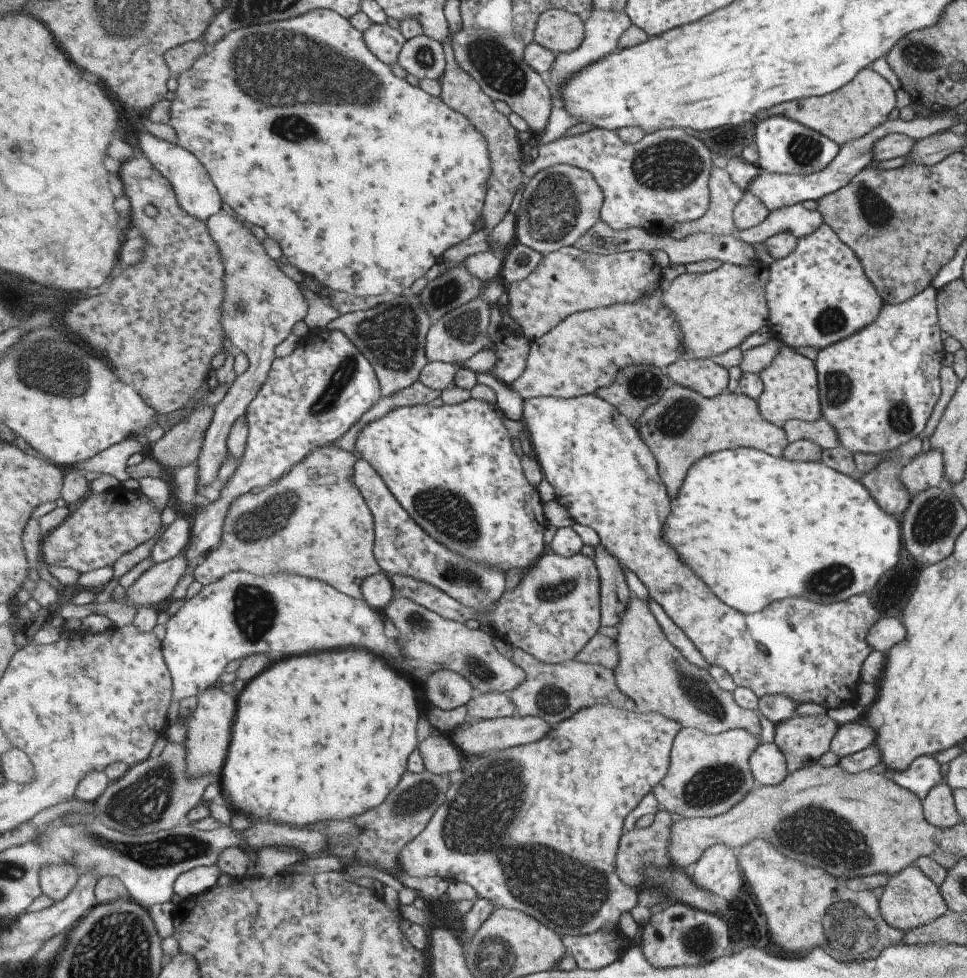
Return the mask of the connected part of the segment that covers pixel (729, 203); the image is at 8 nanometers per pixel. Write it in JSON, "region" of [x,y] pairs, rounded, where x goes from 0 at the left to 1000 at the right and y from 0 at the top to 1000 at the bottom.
{"region":[[[736,171],[733,178],[733,211],[722,225],[700,229],[692,235],[696,244],[706,245],[715,239],[731,238],[743,241],[757,240],[759,237],[756,219],[758,213],[768,202],[770,194],[760,190],[751,173]]]}

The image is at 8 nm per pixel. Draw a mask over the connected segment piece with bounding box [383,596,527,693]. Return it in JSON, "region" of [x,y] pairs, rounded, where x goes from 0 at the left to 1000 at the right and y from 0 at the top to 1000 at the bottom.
{"region":[[[410,609],[396,628],[412,643],[415,667],[423,683],[430,684],[432,694],[441,695],[448,688],[462,683],[479,689],[483,695],[487,695],[493,708],[502,709],[527,709],[545,695],[543,685],[516,667],[509,646],[502,646],[497,642],[487,644],[481,638],[459,632],[417,609]]]}

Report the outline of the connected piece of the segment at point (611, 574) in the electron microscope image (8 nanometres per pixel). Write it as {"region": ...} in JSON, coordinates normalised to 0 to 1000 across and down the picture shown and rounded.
{"region":[[[624,556],[615,562],[614,573],[620,583],[623,640],[638,641],[642,638],[642,632],[648,626],[655,610],[653,601],[648,597],[646,580]]]}

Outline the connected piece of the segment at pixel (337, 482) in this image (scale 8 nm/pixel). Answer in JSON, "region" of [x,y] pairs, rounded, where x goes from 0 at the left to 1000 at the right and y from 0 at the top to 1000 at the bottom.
{"region":[[[346,453],[324,460],[313,472],[295,485],[284,497],[272,500],[267,505],[254,504],[247,507],[231,538],[231,554],[222,563],[217,563],[202,585],[202,594],[209,600],[231,593],[239,585],[257,585],[264,589],[278,589],[291,585],[311,585],[305,589],[324,589],[336,596],[344,597],[353,606],[364,611],[376,611],[374,598],[382,589],[394,586],[387,566],[389,536],[386,524],[377,512],[367,492],[369,468],[363,462],[349,458]]]}

